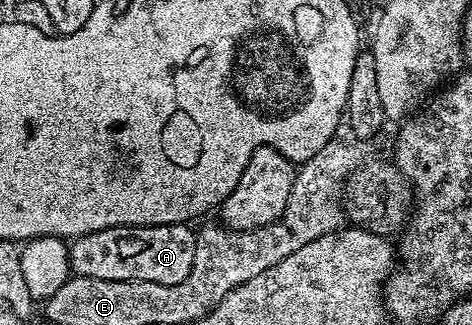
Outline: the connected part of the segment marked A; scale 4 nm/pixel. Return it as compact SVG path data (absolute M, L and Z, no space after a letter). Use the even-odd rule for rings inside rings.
M154 224L153 226L129 226L128 228L106 228L97 230L93 234L76 236L70 241L67 253L71 263L71 271L74 275L85 278L101 278L102 280L140 280L141 282L157 282L158 284L176 284L185 282L189 278L189 270L193 270L193 254L195 253L195 232L187 224Z

